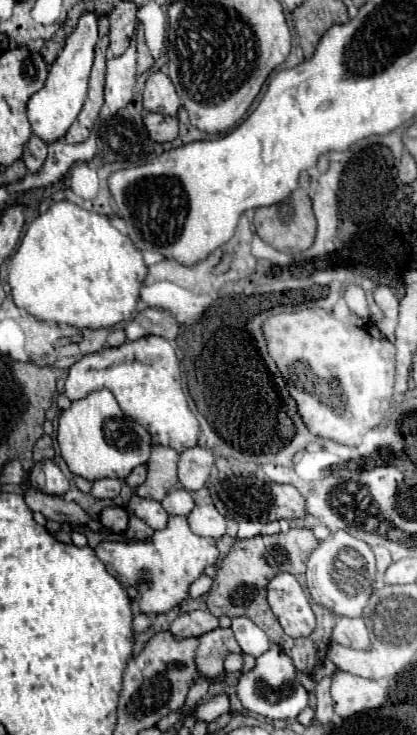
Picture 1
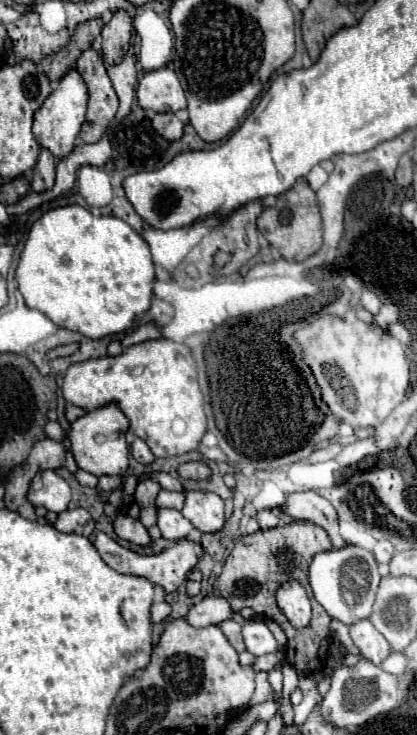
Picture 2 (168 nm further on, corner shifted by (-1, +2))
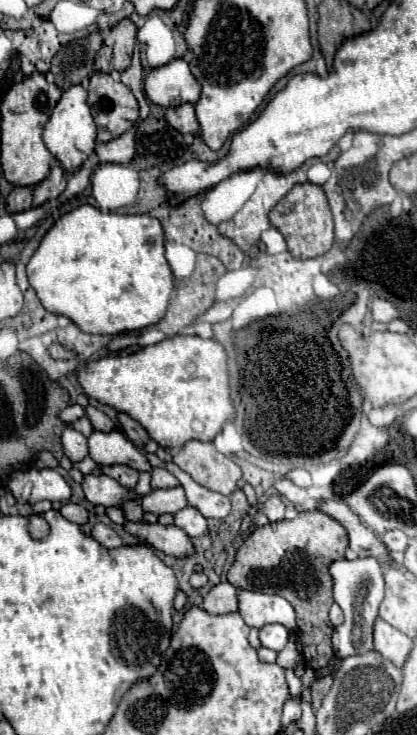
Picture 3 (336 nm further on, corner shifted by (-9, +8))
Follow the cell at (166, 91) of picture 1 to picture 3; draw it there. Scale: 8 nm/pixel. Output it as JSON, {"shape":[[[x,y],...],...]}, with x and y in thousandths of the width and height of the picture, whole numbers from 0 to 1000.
{"shape":[[[412,80],[403,88],[374,91],[350,102],[350,129],[388,146],[470,140],[484,118],[441,80]]]}

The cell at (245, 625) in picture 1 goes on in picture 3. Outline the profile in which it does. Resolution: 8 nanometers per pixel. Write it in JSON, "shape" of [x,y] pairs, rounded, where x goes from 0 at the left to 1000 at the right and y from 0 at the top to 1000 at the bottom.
{"shape":[[[633,850],[624,856],[624,872],[633,880],[652,883],[652,886],[676,886],[681,878],[691,875],[691,856],[681,850]]]}

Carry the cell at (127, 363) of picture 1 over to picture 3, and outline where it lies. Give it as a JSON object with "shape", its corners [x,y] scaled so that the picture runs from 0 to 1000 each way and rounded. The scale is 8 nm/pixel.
{"shape":[[[417,456],[317,483],[259,483],[192,499],[187,521],[221,543],[326,570],[393,611],[432,611],[456,597],[508,600],[561,570],[547,483],[518,461]]]}

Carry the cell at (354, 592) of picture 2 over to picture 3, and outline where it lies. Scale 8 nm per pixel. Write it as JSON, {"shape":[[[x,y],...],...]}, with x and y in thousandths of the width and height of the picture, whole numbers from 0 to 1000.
{"shape":[[[854,758],[854,761],[820,761],[791,769],[791,782],[801,788],[801,818],[825,831],[825,848],[811,850],[796,863],[801,888],[825,897],[839,891],[873,891],[892,886],[892,859],[897,845],[906,839],[911,818],[921,815],[921,785],[916,771],[897,758]]]}

